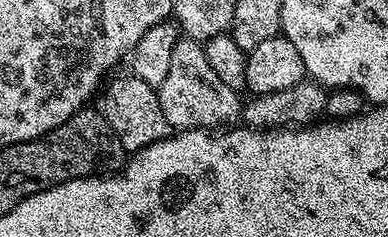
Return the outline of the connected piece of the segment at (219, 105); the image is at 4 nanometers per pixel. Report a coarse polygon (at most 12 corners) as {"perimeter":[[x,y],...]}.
{"perimeter":[[178,37],[156,87],[182,130],[241,117],[238,91],[215,76],[202,43]]}

